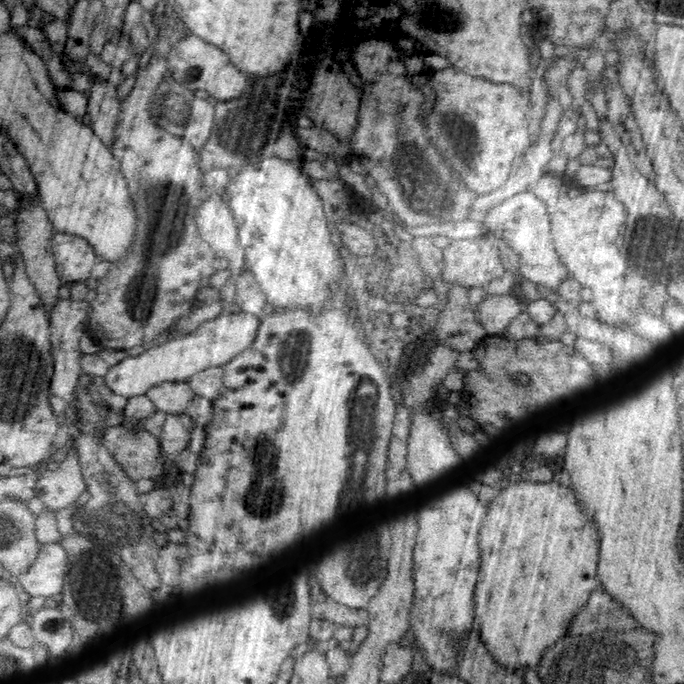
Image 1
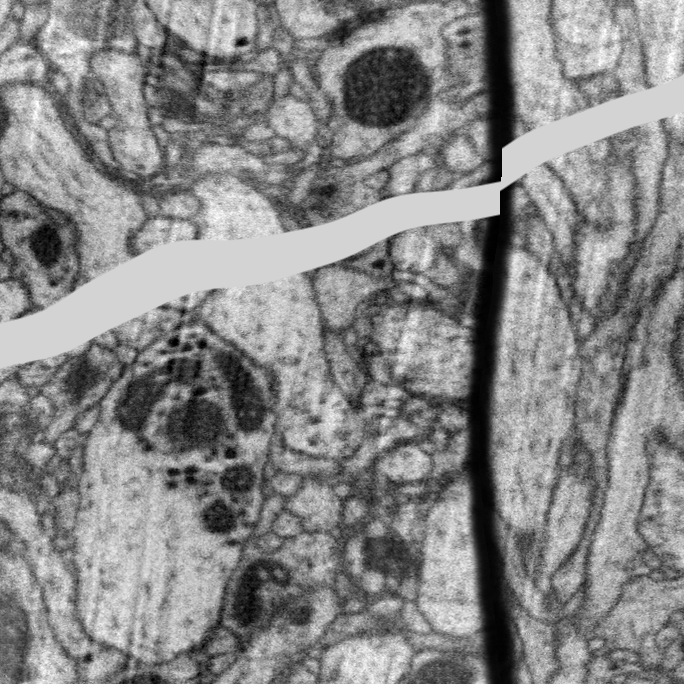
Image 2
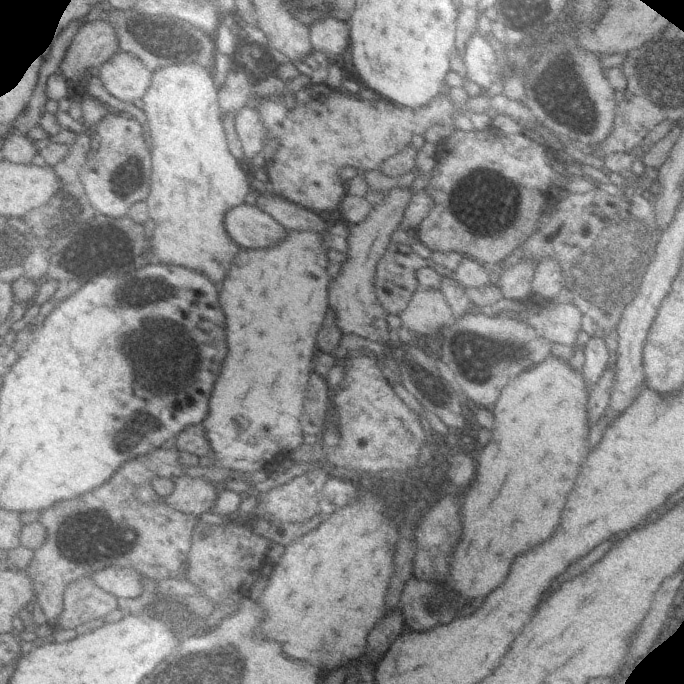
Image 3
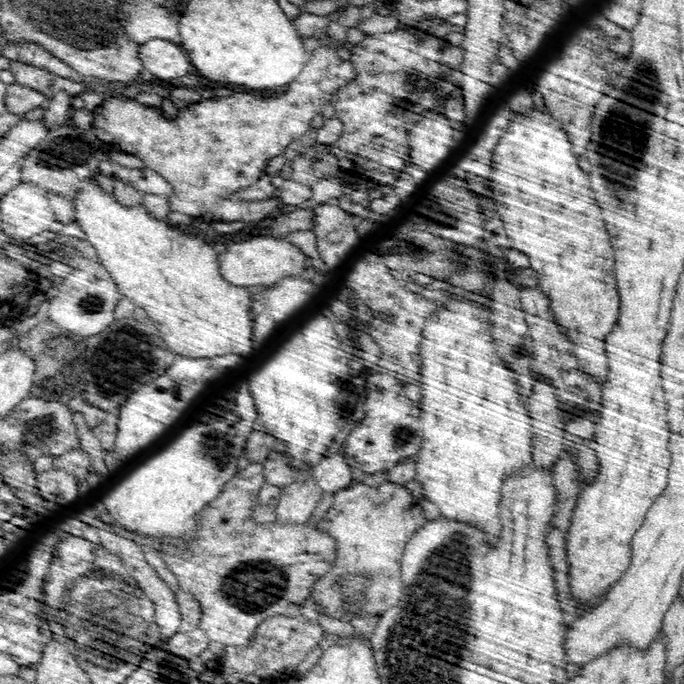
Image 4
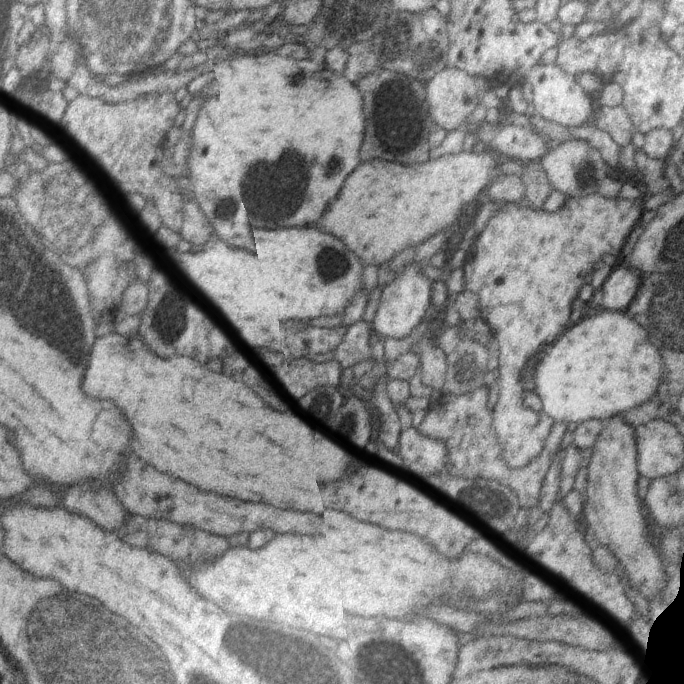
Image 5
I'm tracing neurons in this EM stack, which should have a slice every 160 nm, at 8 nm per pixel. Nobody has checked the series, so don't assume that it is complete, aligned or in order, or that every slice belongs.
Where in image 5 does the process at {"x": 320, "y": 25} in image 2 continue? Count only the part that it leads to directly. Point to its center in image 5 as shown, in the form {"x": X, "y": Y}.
{"x": 661, "y": 449}

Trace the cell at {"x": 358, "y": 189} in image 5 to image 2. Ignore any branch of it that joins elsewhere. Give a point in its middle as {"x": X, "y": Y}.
{"x": 39, "y": 154}

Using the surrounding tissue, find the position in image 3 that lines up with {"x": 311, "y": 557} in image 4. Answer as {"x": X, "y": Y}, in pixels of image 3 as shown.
{"x": 152, "y": 552}

